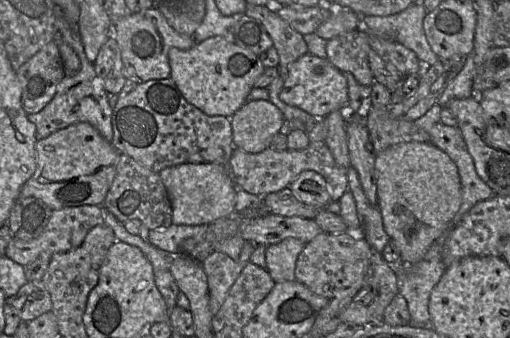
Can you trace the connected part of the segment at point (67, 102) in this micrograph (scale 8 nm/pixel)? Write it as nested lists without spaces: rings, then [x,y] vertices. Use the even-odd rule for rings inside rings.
[[[77,53],[81,67],[74,76],[65,76],[57,86],[53,99],[38,113],[27,114],[28,119],[36,125],[36,137],[38,140],[48,137],[50,134],[79,122],[90,123],[102,137],[112,142],[113,109],[109,104],[108,92],[105,90],[101,78],[96,74],[94,63],[86,56]]]

